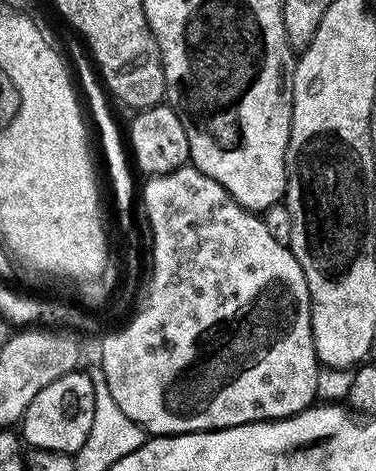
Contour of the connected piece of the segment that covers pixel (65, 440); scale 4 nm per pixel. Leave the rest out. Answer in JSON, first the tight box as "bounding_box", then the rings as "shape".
{"bounding_box":[21,370,95,454],"shape":[[[72,370],[61,378],[49,382],[29,402],[21,421],[21,436],[31,448],[44,448],[50,452],[77,454],[93,430],[95,391],[90,375],[85,371]]]}

